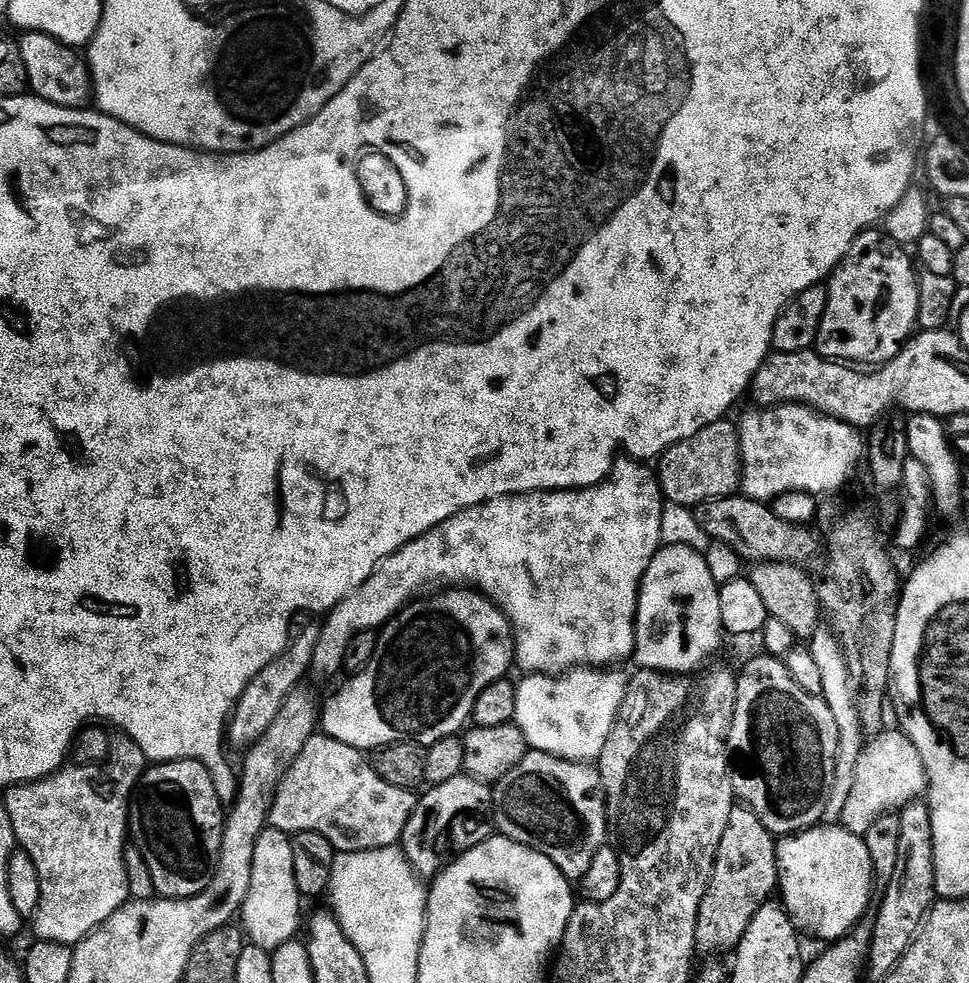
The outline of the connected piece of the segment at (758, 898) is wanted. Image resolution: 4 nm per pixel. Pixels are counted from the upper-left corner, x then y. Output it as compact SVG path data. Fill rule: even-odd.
M736 804L728 826L714 849L710 882L696 911L696 944L704 952L735 949L758 909L777 889L776 840L755 813L744 804Z

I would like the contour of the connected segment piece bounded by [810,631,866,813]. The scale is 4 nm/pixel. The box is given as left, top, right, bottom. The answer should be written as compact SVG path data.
M825 632L818 633L810 641L810 647L814 654L814 662L818 662L818 670L822 673L822 699L828 703L834 725L834 740L837 740L836 758L832 765L838 769L838 780L833 785L834 795L828 797L827 800L832 800L834 808L839 808L843 813L846 799L853 792L854 770L857 768L860 752L864 749L866 736L863 736L865 733L862 731L860 715L852 701L852 679L848 673L848 663L844 657L844 651L840 649L840 641L836 639L835 635Z

